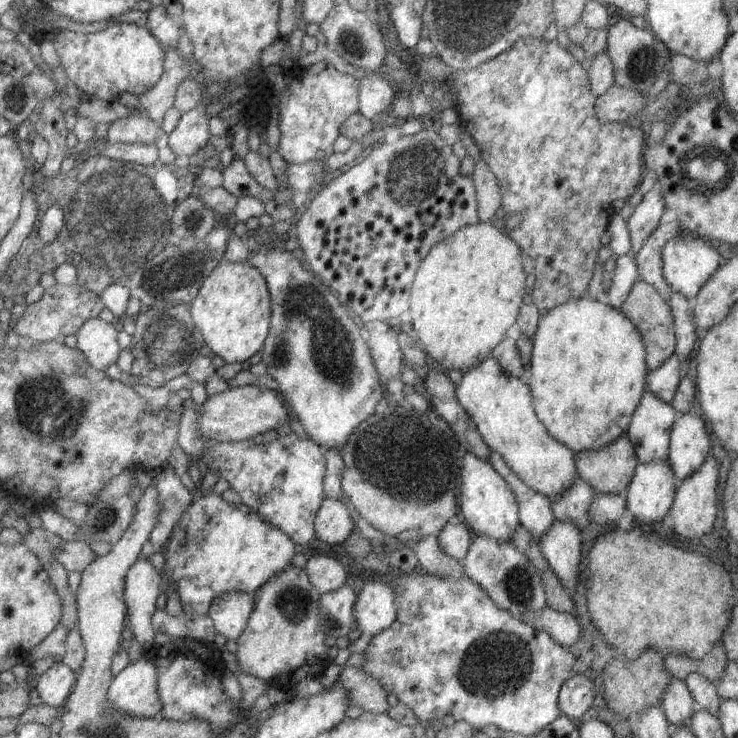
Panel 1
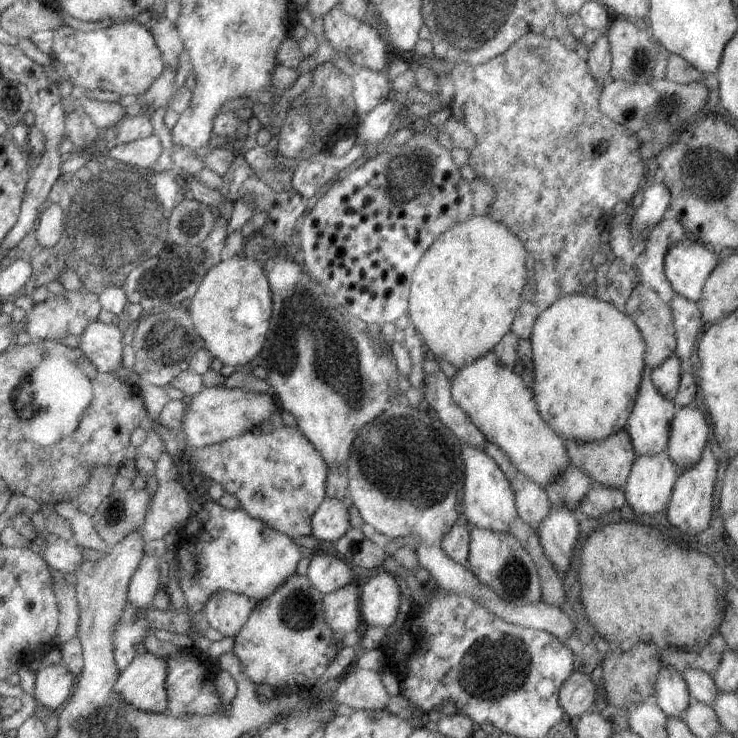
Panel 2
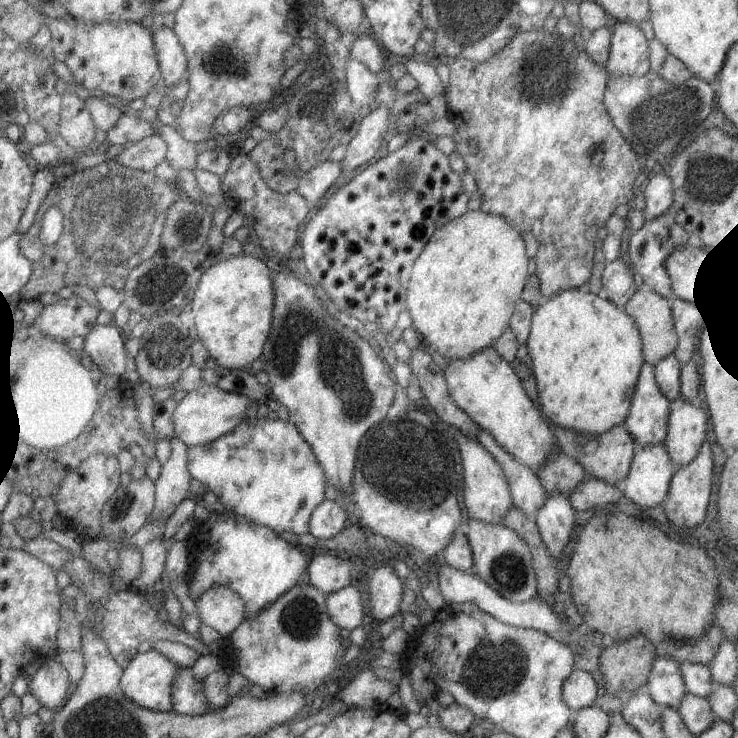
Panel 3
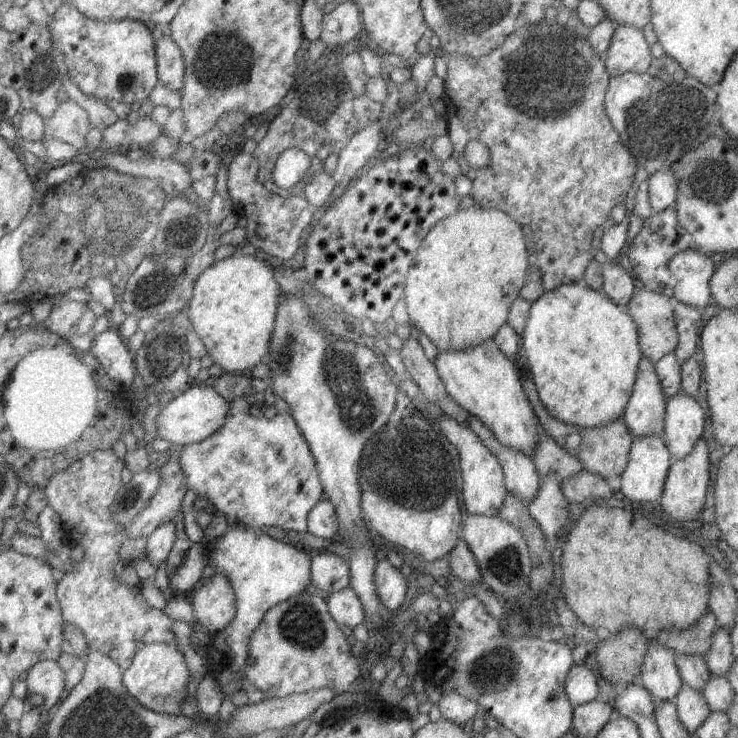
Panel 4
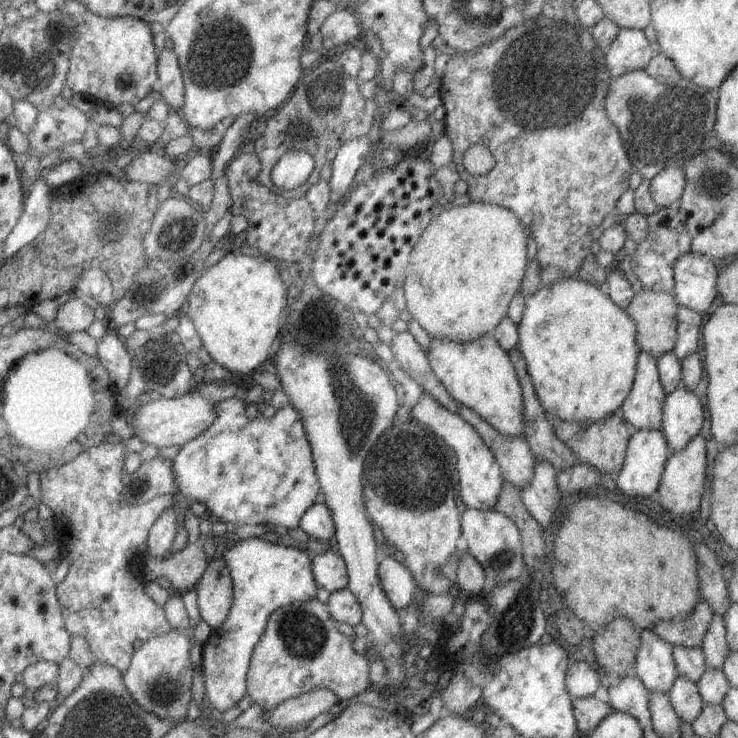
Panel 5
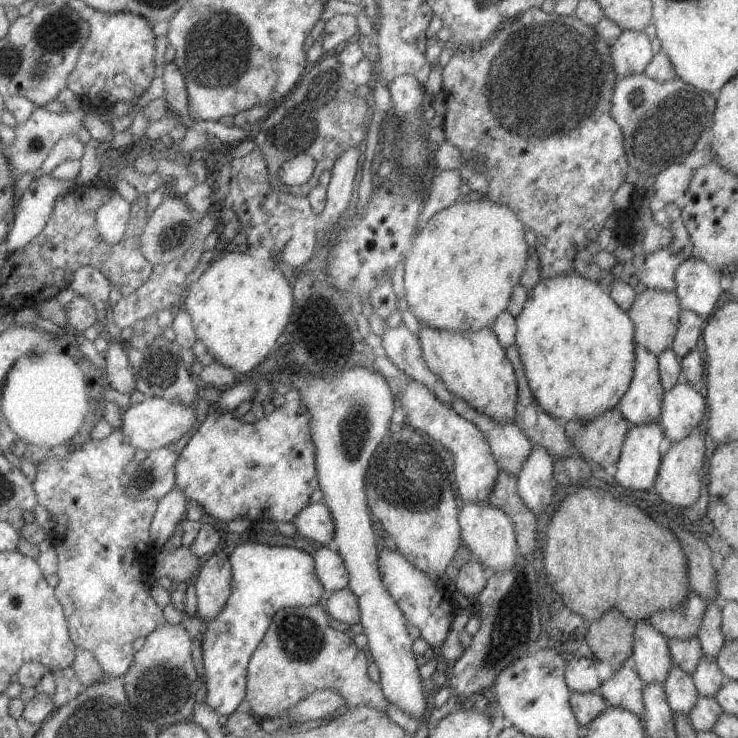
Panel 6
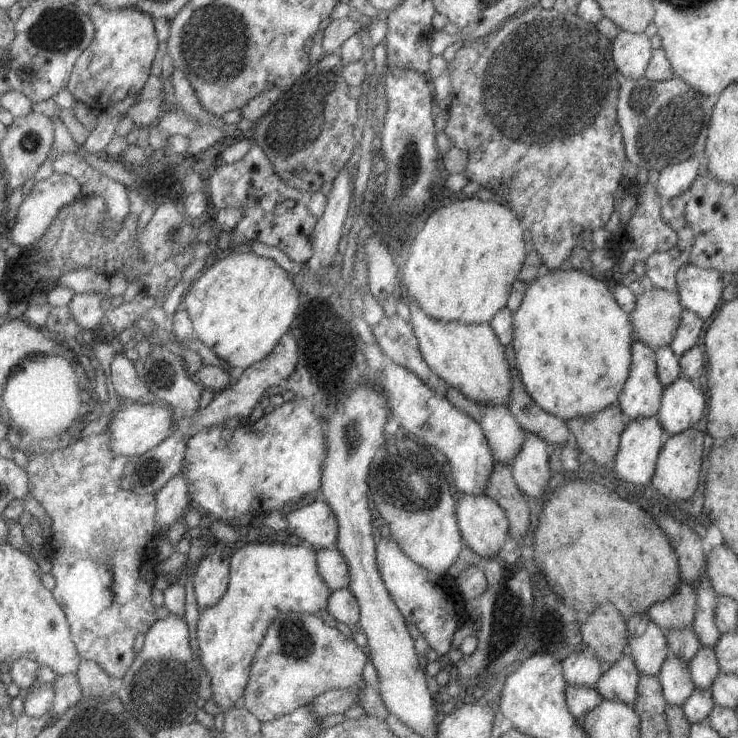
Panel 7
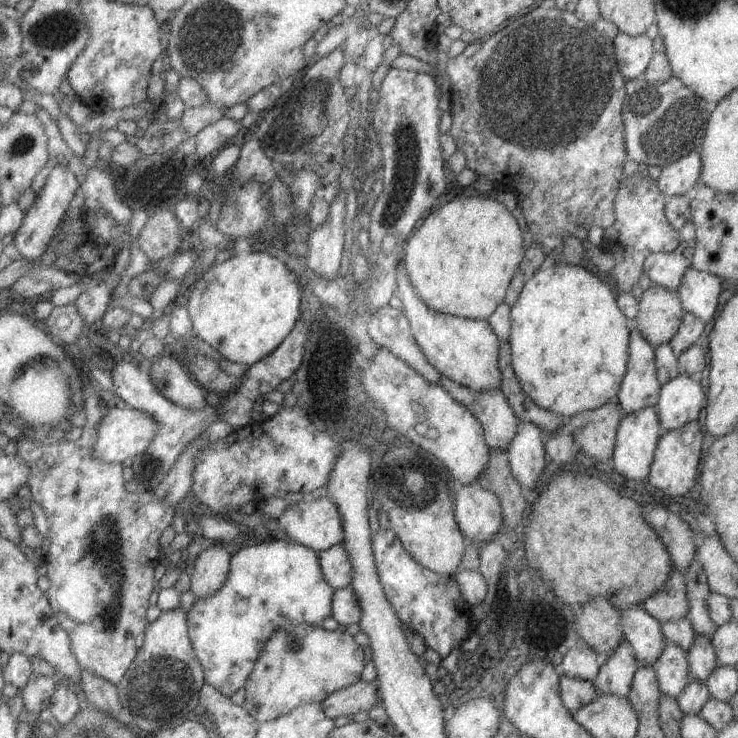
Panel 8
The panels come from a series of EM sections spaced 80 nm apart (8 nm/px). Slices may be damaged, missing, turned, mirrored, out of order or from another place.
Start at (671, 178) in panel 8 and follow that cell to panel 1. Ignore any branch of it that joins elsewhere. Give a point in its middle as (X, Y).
(646, 217)

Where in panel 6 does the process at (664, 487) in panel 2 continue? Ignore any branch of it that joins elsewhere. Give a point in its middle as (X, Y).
(642, 451)

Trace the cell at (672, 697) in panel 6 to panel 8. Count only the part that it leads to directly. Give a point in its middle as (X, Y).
(671, 667)

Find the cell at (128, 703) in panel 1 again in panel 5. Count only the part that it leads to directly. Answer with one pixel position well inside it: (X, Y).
(159, 678)

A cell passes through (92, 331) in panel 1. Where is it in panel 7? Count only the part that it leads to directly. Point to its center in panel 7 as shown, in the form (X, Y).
(125, 384)

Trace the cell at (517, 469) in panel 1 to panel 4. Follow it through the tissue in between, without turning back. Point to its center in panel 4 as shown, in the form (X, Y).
(486, 385)

